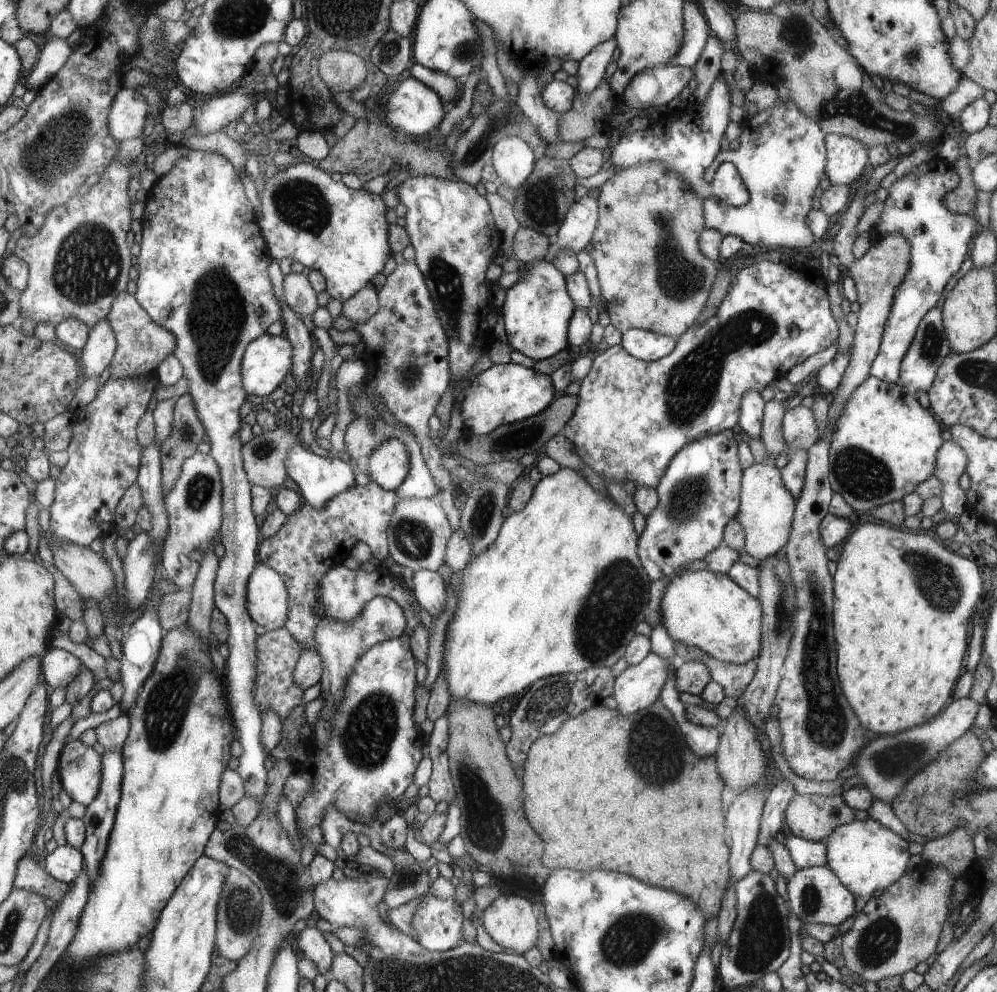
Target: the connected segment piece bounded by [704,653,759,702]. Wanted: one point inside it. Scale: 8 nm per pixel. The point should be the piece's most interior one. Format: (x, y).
(734, 678)

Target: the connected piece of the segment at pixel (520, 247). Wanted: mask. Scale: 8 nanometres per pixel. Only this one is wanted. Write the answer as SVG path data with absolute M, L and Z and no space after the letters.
M519 227L512 238L511 253L518 262L535 262L550 249L551 239L529 227Z

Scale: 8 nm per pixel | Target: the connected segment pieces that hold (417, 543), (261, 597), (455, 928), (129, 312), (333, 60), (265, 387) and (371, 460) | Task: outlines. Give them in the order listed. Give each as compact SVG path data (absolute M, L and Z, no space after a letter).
M403 498L396 500L393 515L388 526L389 556L401 567L411 570L436 571L445 558L445 544L449 530L448 516L441 504L430 498Z
M257 561L257 570L253 570L247 584L247 608L253 622L263 626L267 631L280 629L288 621L288 590L284 580L272 567Z
M439 875L433 880L429 890L427 889L422 894L421 900L415 906L415 912L409 922L410 930L413 930L417 942L429 952L443 952L452 949L455 944L460 944L459 940L463 940L461 938L463 916L461 916L461 906L455 894L456 887L448 879Z
M127 291L117 297L107 317L117 334L118 347L109 368L99 377L97 391L105 386L105 382L109 382L113 378L155 376L156 368L160 362L168 354L172 354L172 350L175 348L175 336L159 323L153 322L148 312Z
M327 50L319 56L319 78L333 92L331 84L347 84L347 80L363 80L363 59L355 53L343 50Z
M267 332L248 345L241 361L241 375L244 390L254 400L262 400L273 392L289 370L292 358L292 344L283 334Z
M399 438L381 441L368 456L367 474L370 480L386 491L394 491L408 476L410 455Z

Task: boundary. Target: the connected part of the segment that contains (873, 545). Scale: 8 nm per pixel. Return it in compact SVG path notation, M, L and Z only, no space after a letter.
M865 523L846 536L842 550L835 554L836 602L832 620L836 632L837 674L861 726L875 736L894 735L937 716L963 672L967 620L981 596L981 578L973 562L951 554L937 541L921 530L911 534L881 523Z

